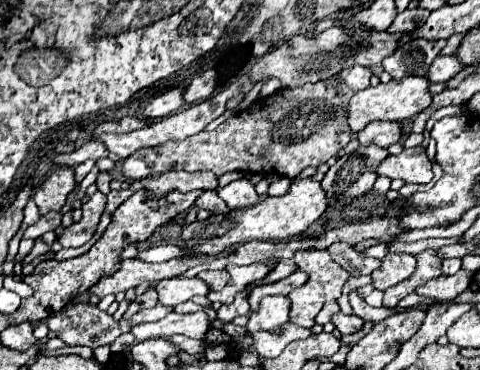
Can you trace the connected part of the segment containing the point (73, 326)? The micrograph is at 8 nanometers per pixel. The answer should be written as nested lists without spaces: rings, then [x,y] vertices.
[[[82,300],[82,302],[72,304],[72,308],[64,308],[64,310],[56,312],[56,314],[52,314],[52,316],[46,320],[46,324],[48,324],[48,328],[50,328],[52,332],[56,332],[56,336],[58,336],[66,346],[88,346],[88,348],[94,350],[94,348],[98,348],[98,346],[106,346],[106,344],[110,346],[116,336],[130,332],[132,326],[142,324],[142,322],[158,322],[158,320],[162,320],[164,316],[168,316],[170,312],[172,312],[172,308],[166,308],[166,306],[160,306],[160,304],[158,304],[158,306],[154,306],[154,308],[136,312],[134,318],[130,318],[130,320],[126,320],[126,318],[114,320],[108,312],[98,310],[96,306],[90,306],[88,300]]]

